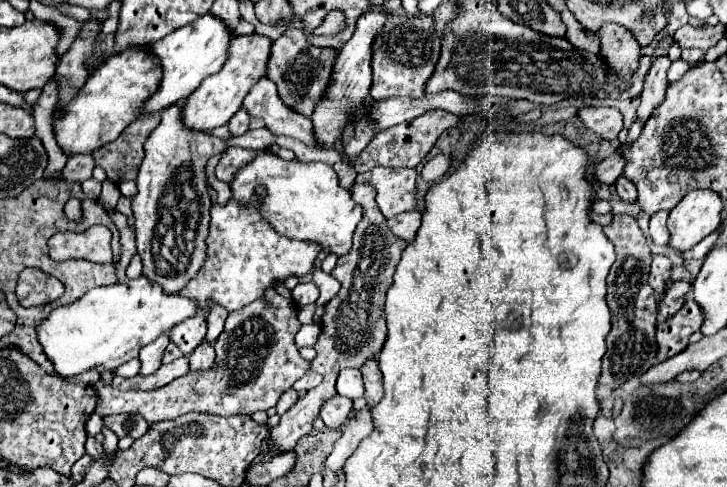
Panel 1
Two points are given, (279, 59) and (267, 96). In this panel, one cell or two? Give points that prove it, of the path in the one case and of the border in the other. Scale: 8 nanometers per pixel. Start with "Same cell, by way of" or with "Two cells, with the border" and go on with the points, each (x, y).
Two cells, with the border (267, 77), (272, 79), (272, 82), (276, 85), (280, 100), (290, 110), (295, 110), (298, 114), (303, 114), (305, 117), (311, 117)

